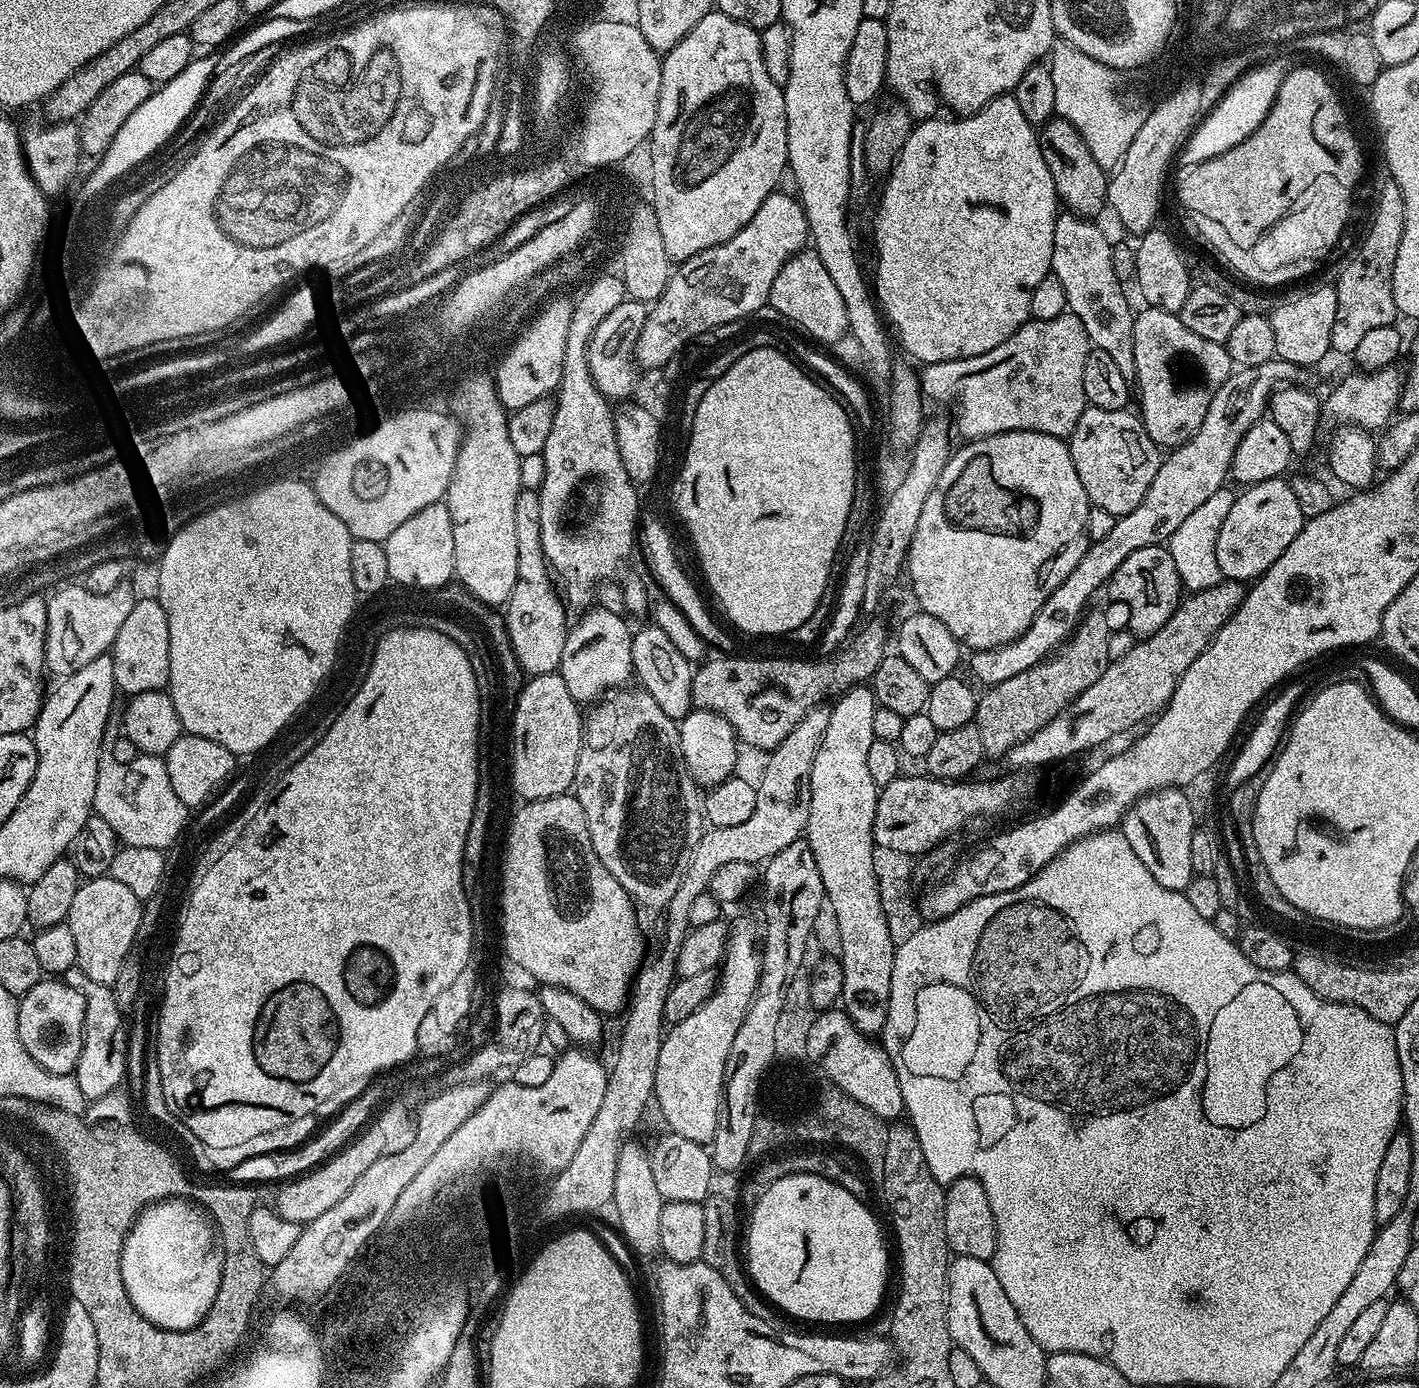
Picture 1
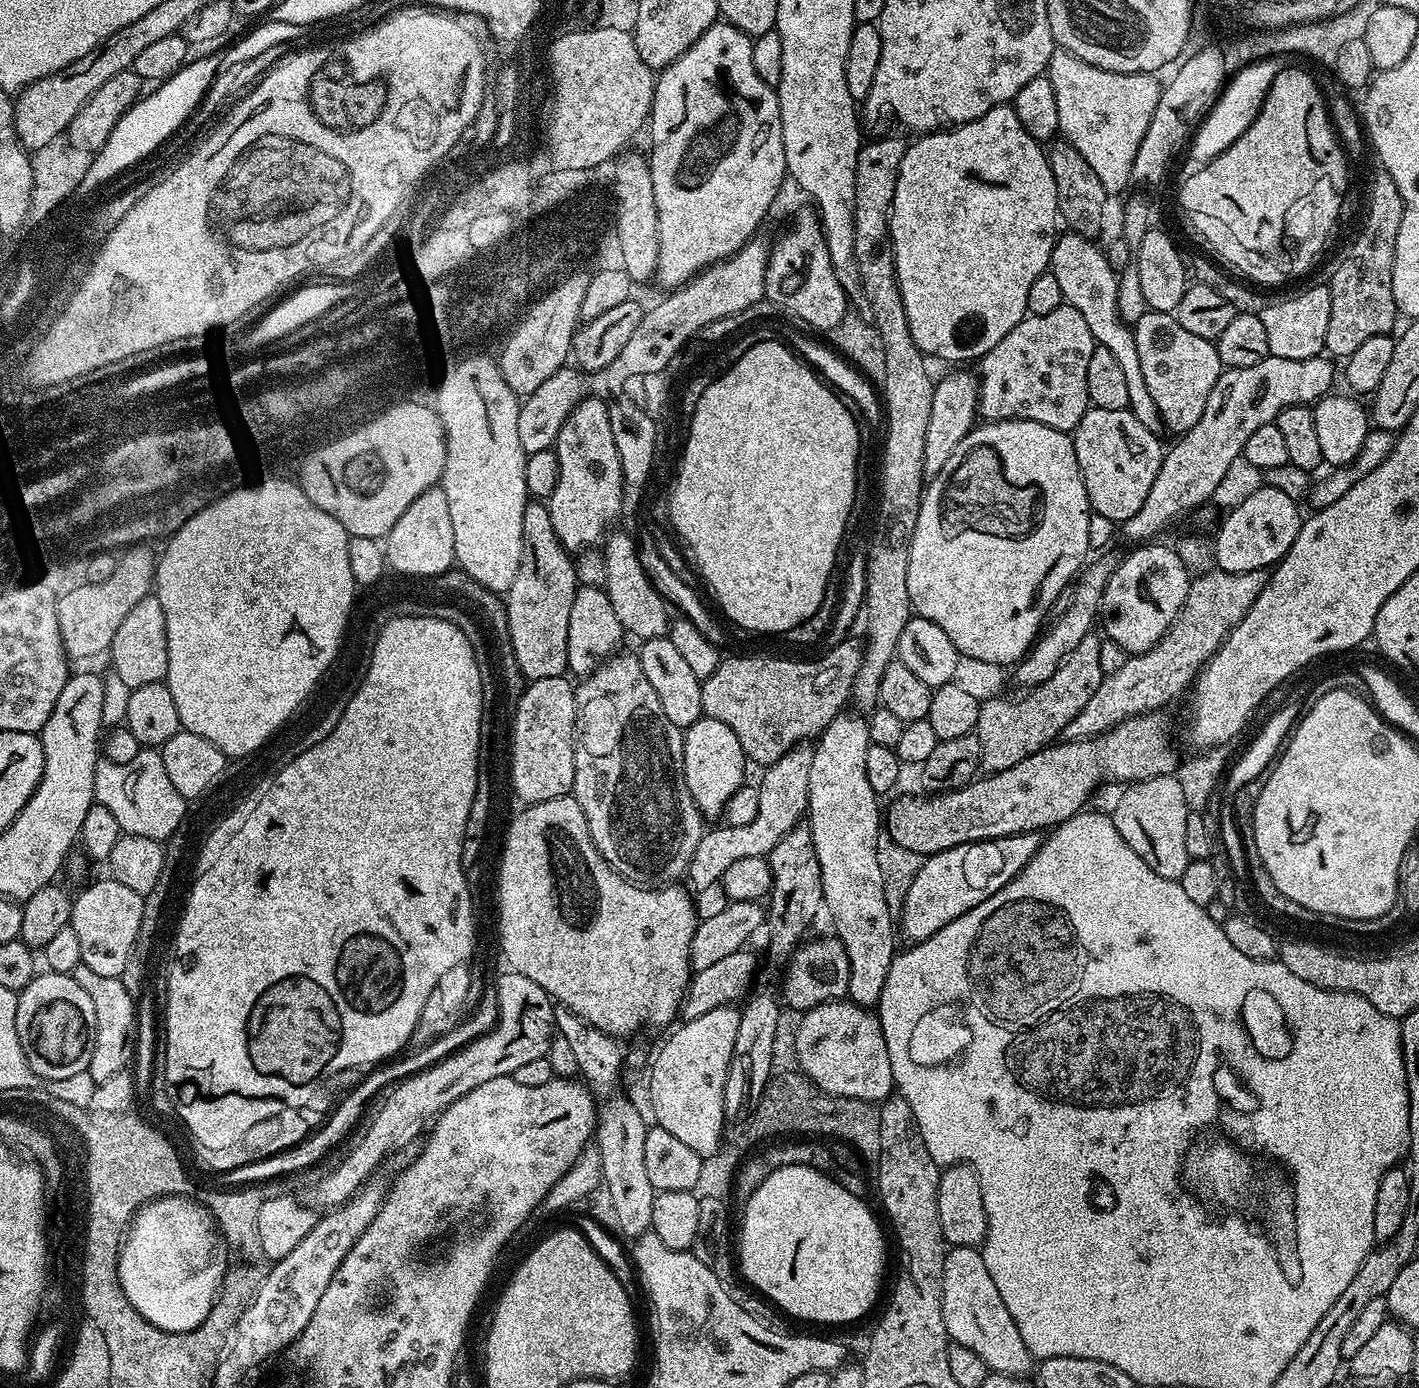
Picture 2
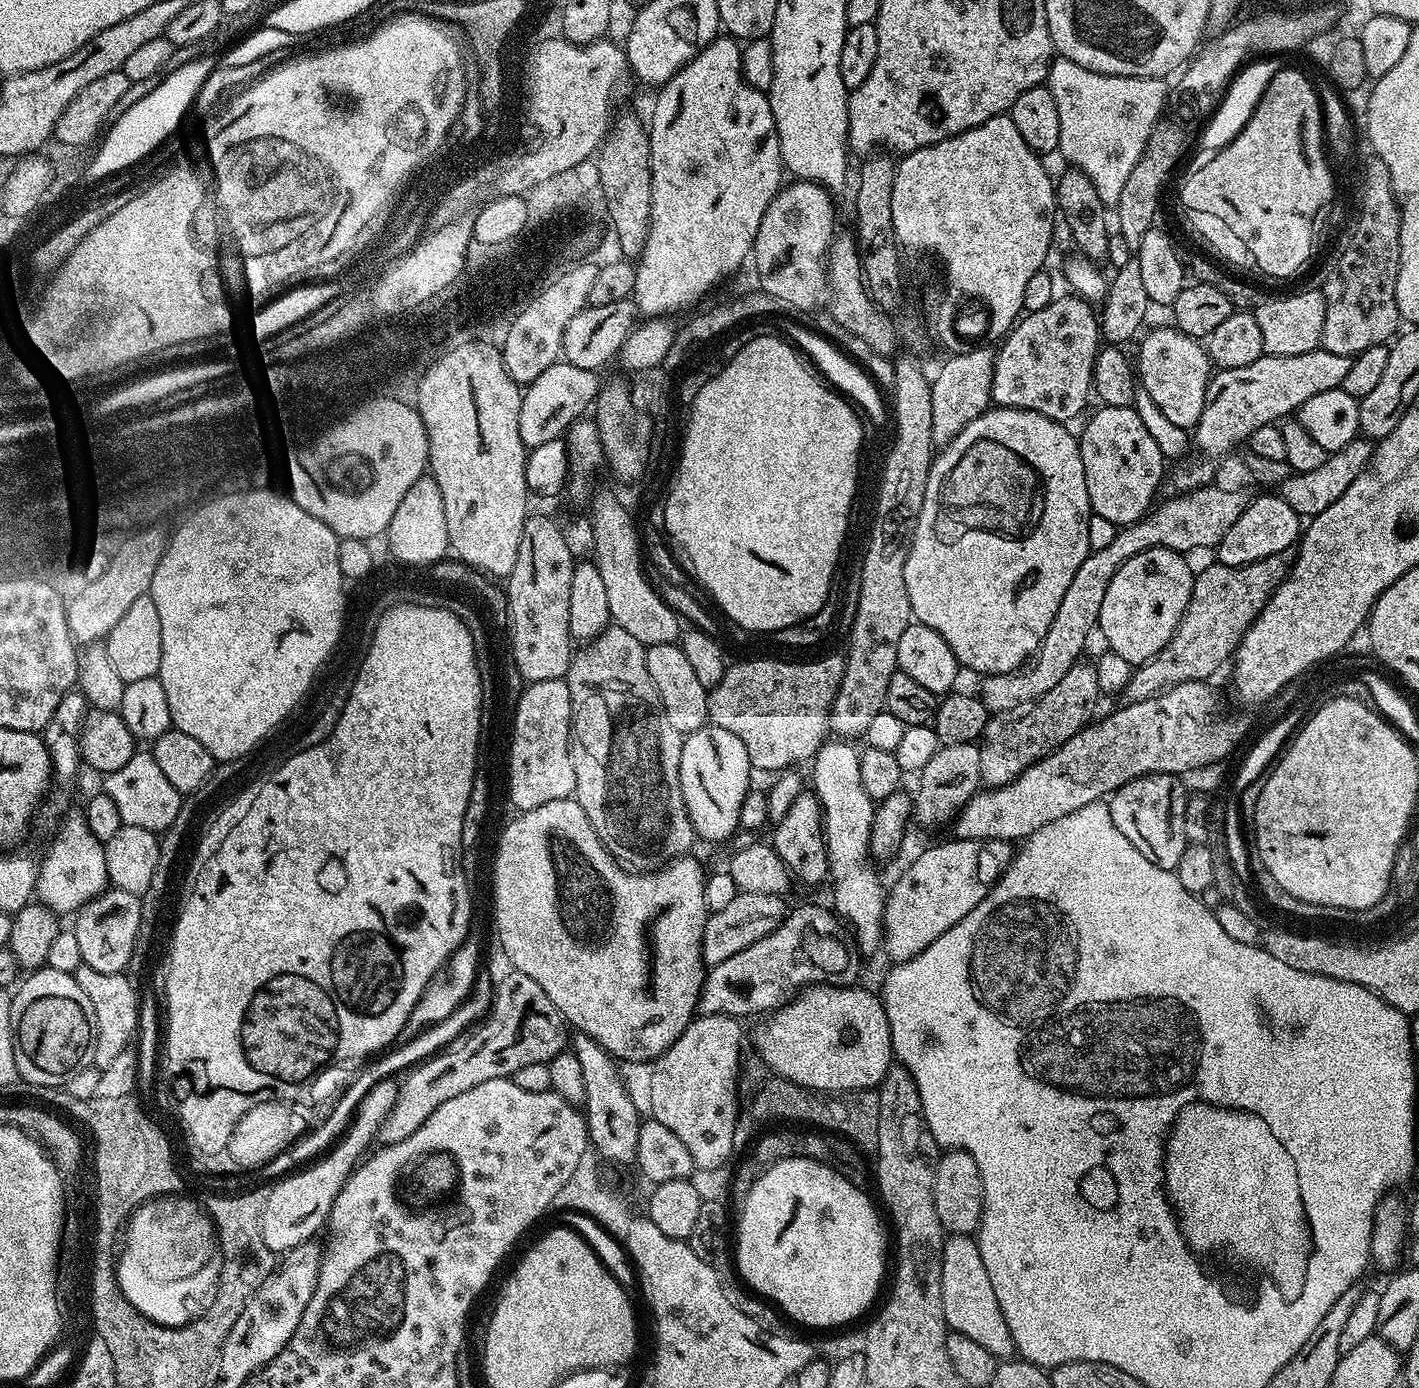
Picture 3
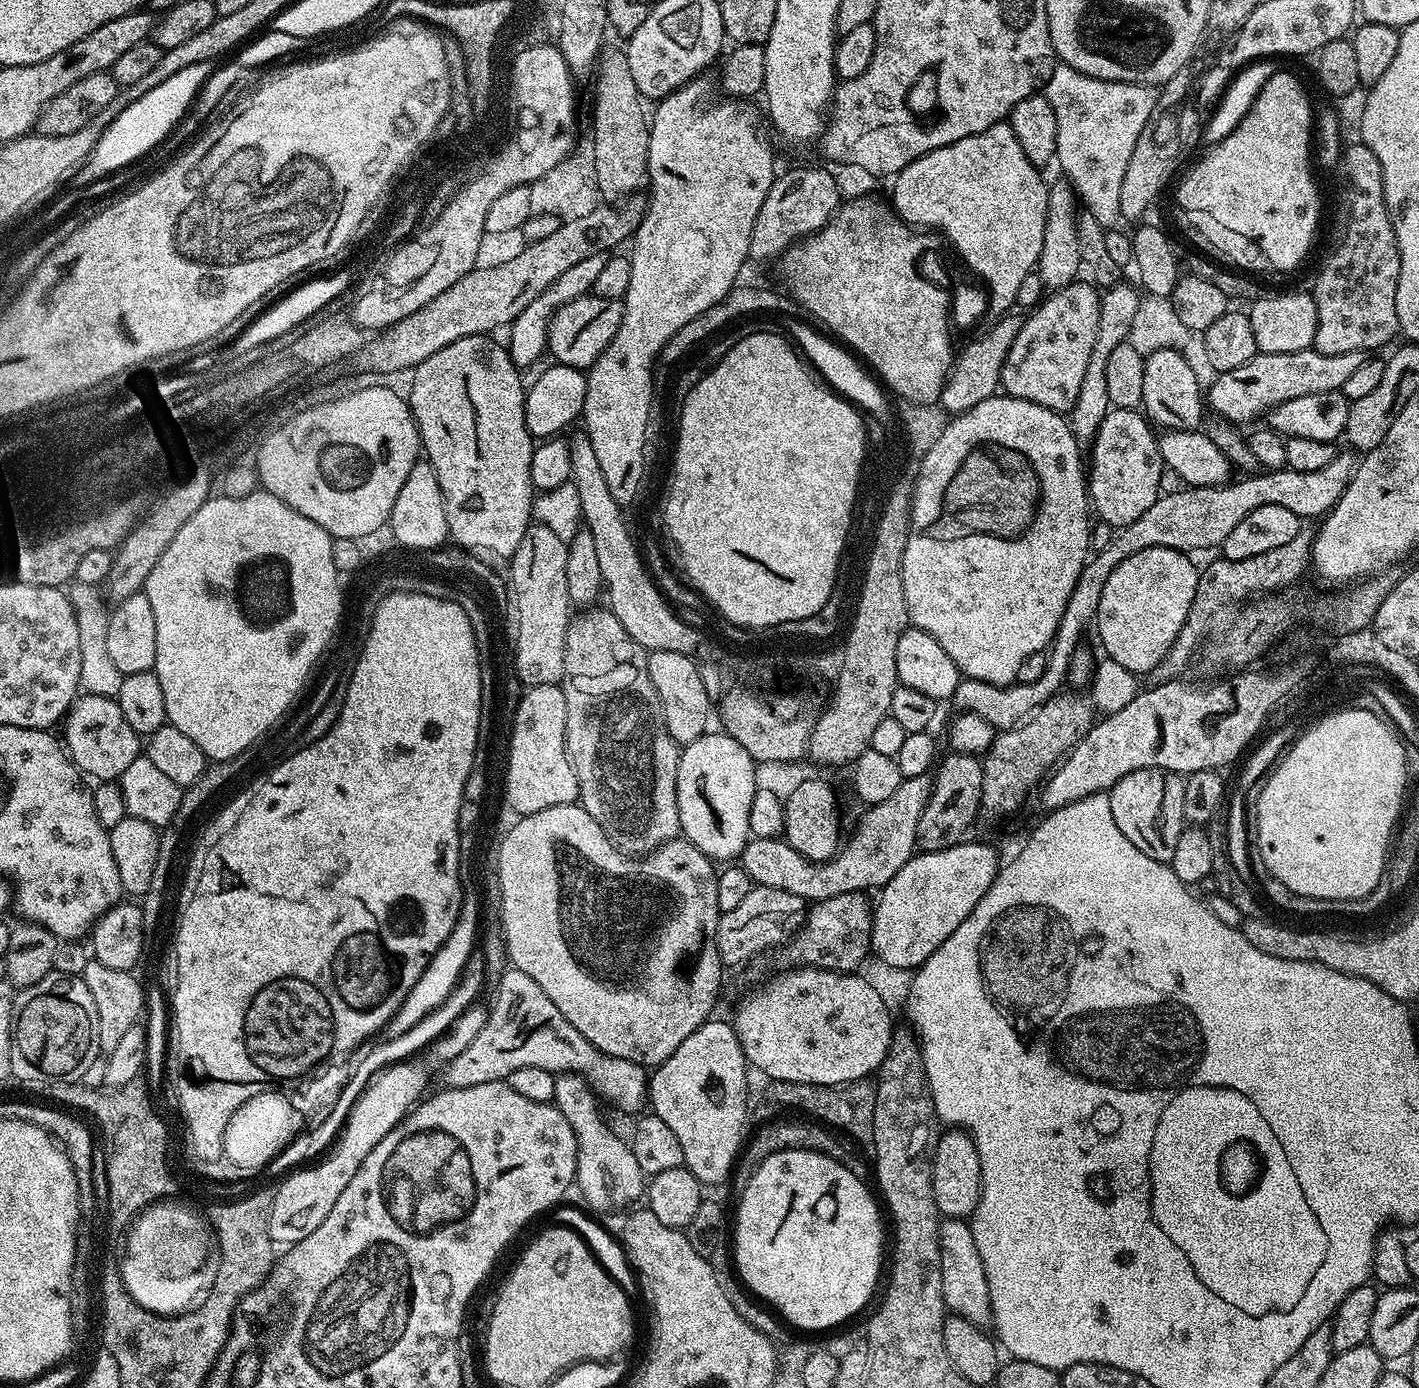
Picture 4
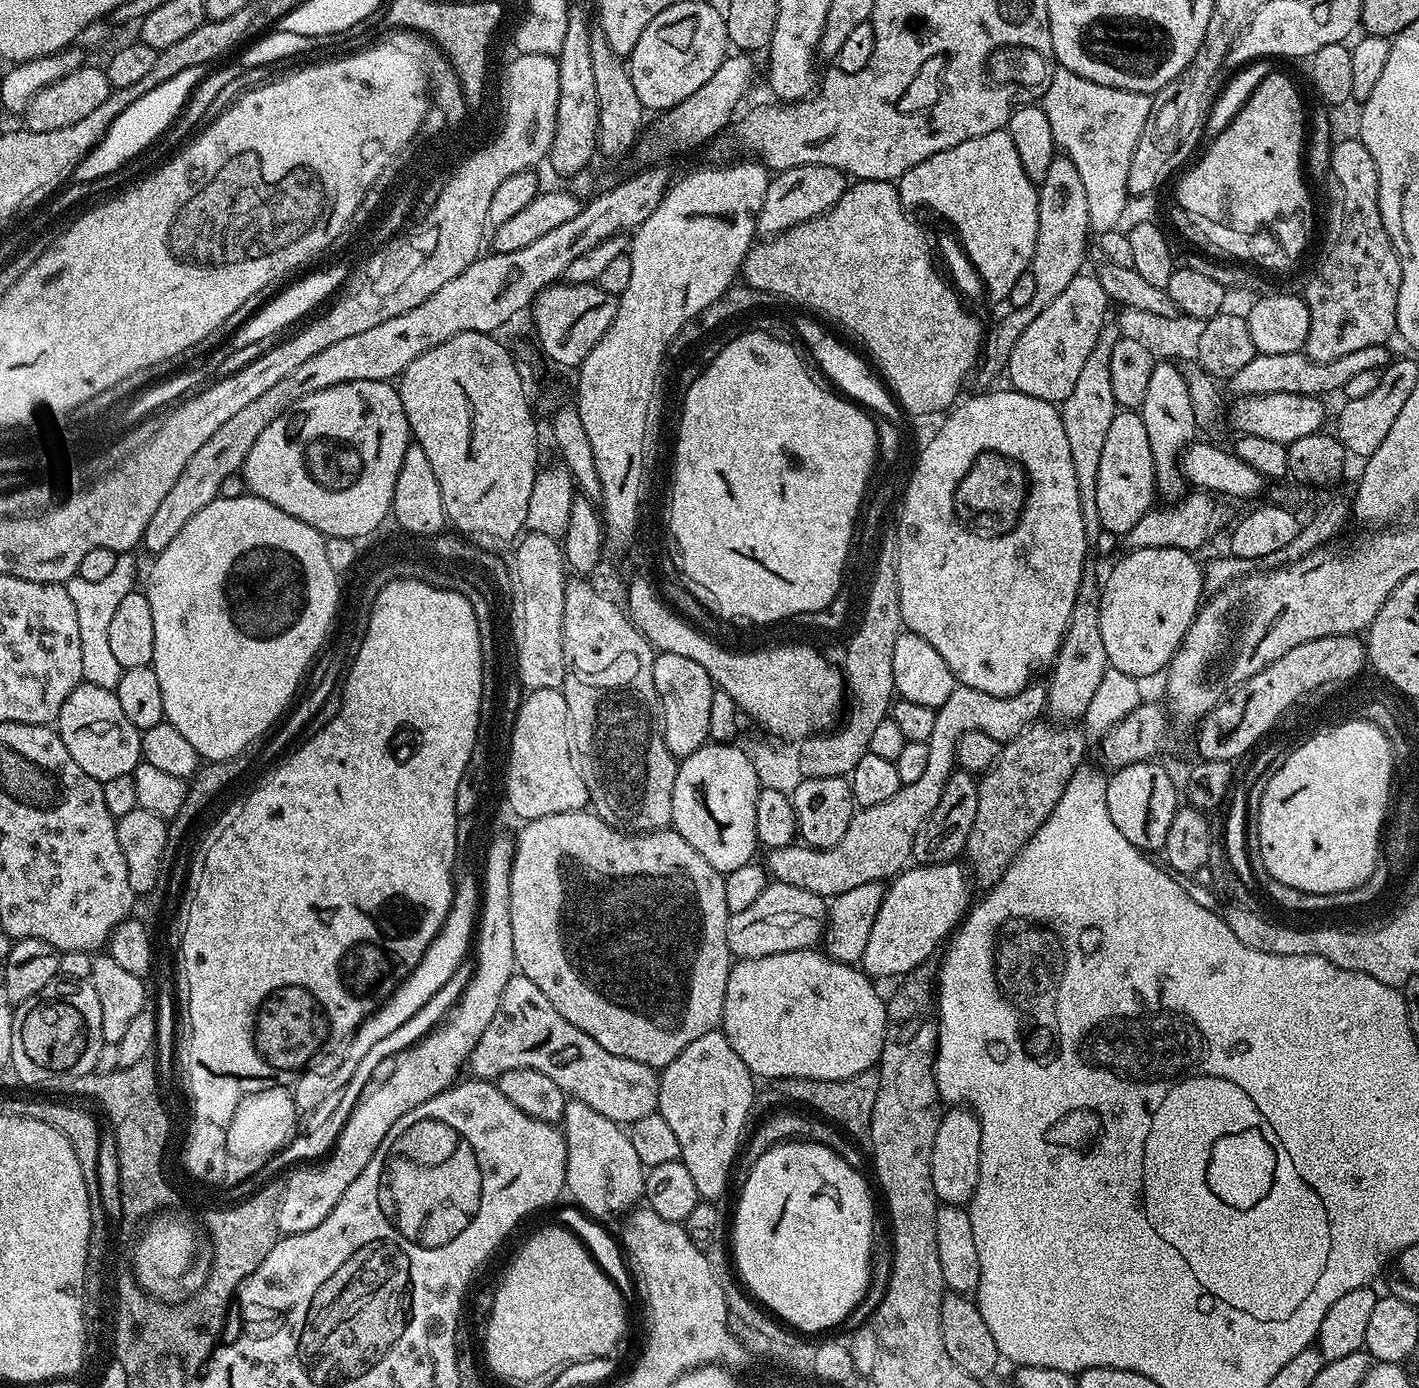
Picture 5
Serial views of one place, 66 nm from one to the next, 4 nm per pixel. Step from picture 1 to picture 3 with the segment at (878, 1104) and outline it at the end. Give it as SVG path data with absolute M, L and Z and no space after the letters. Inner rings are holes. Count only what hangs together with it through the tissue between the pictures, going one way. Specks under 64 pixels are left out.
M814 984L797 991L791 999L765 1015L759 1021L760 1029L756 1032L756 1052L764 1059L769 1073L798 1086L812 1088L815 1092L832 1091L839 1094L879 1089L885 1074L894 1064L890 1022L886 1018L883 999L877 993L875 996L860 987L839 988L833 984Z

